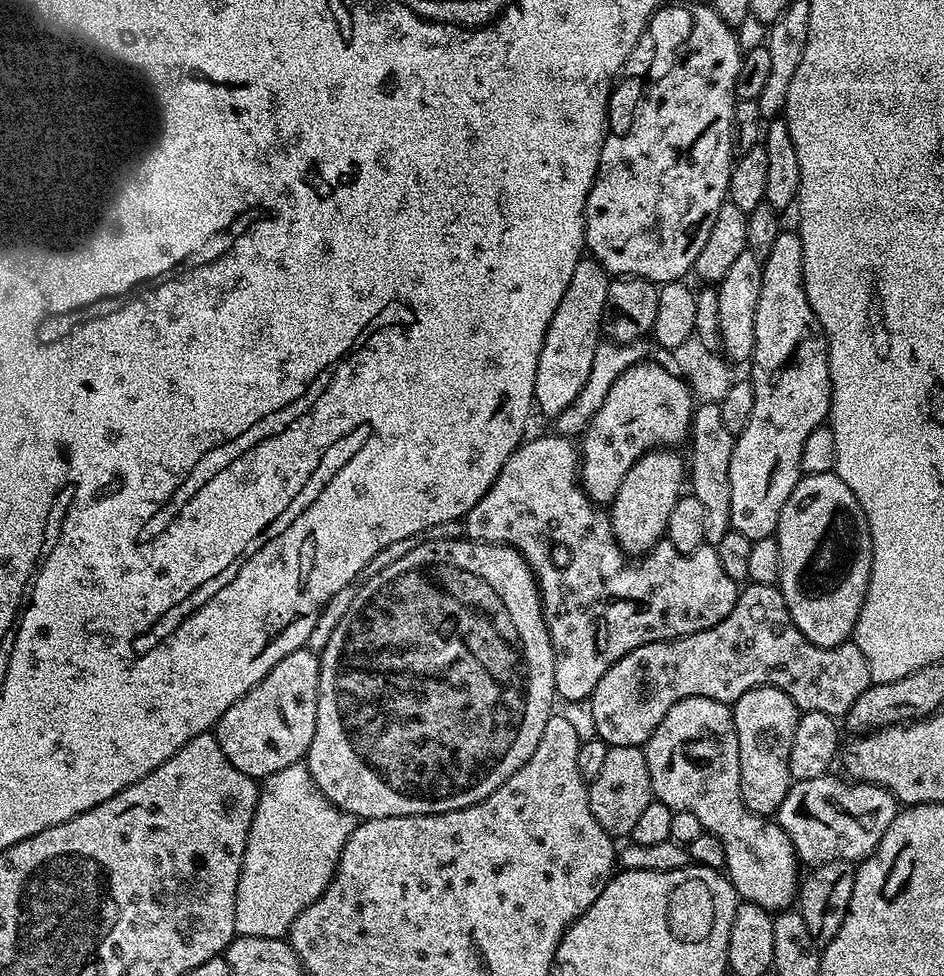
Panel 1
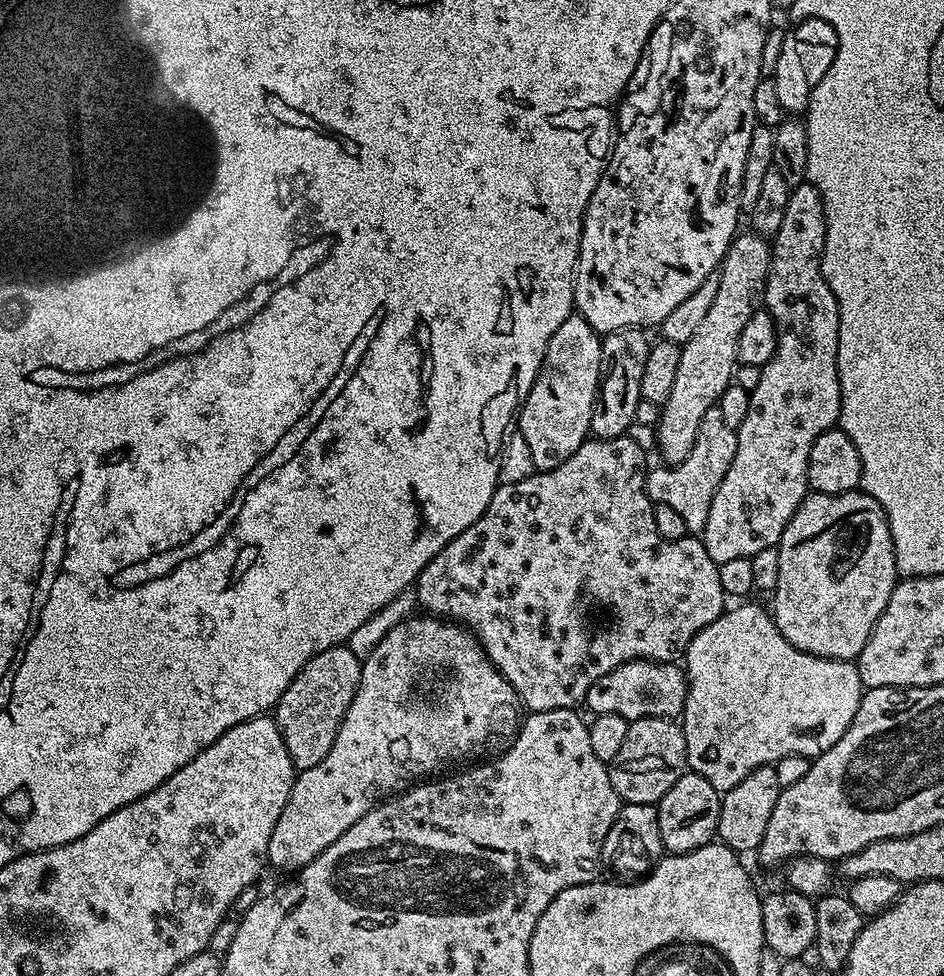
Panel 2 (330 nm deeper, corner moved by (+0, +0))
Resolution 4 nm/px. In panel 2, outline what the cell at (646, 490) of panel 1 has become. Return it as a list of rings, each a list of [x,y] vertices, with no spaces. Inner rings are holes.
[[[745,230],[733,236],[732,244],[726,250],[724,259],[718,269],[720,281],[718,282],[718,298],[710,305],[705,320],[698,325],[698,331],[694,338],[690,338],[680,350],[680,361],[678,362],[678,374],[674,378],[674,390],[670,390],[670,398],[660,409],[660,422],[655,425],[656,448],[665,465],[671,466],[682,462],[686,454],[694,446],[698,438],[698,426],[702,426],[702,414],[706,414],[708,408],[717,407],[720,395],[733,383],[734,369],[738,364],[738,338],[742,334],[746,322],[758,310],[758,305],[764,298],[764,287],[768,281],[768,271],[772,265],[772,250],[769,241],[765,237],[751,231]]]

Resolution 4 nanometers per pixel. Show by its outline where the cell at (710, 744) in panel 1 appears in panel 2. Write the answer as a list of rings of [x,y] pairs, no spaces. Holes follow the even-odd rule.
[[[752,602],[737,603],[740,604],[737,608],[729,607],[717,620],[710,622],[710,626],[703,628],[695,638],[697,645],[732,644],[729,648],[722,649],[717,656],[712,652],[707,652],[704,648],[698,649],[697,652],[695,650],[689,651],[686,656],[686,661],[688,660],[688,664],[686,663],[688,697],[684,703],[682,713],[682,727],[686,738],[688,768],[698,773],[702,778],[706,778],[706,782],[710,782],[710,786],[714,786],[716,791],[721,794],[729,792],[734,786],[738,786],[738,782],[742,782],[742,778],[746,778],[746,774],[765,766],[775,766],[779,760],[790,754],[815,758],[826,750],[830,750],[830,746],[834,746],[834,742],[838,742],[838,738],[842,738],[842,734],[846,734],[850,722],[854,722],[854,714],[858,714],[860,700],[866,691],[864,683],[858,678],[858,670],[853,661],[822,658],[814,654],[806,654],[802,650],[790,646],[790,642],[786,642],[786,638],[782,638],[782,634],[778,630],[775,620],[772,619],[769,609],[767,607],[759,608],[756,604],[748,603]]]

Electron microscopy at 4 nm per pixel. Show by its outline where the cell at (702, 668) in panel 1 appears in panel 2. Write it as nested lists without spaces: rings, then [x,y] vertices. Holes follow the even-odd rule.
[[[631,660],[610,674],[602,674],[594,686],[590,686],[586,697],[586,705],[602,714],[622,714],[629,722],[641,720],[647,716],[663,716],[676,718],[684,711],[684,703],[688,697],[688,677],[683,667],[676,662],[658,660]]]

